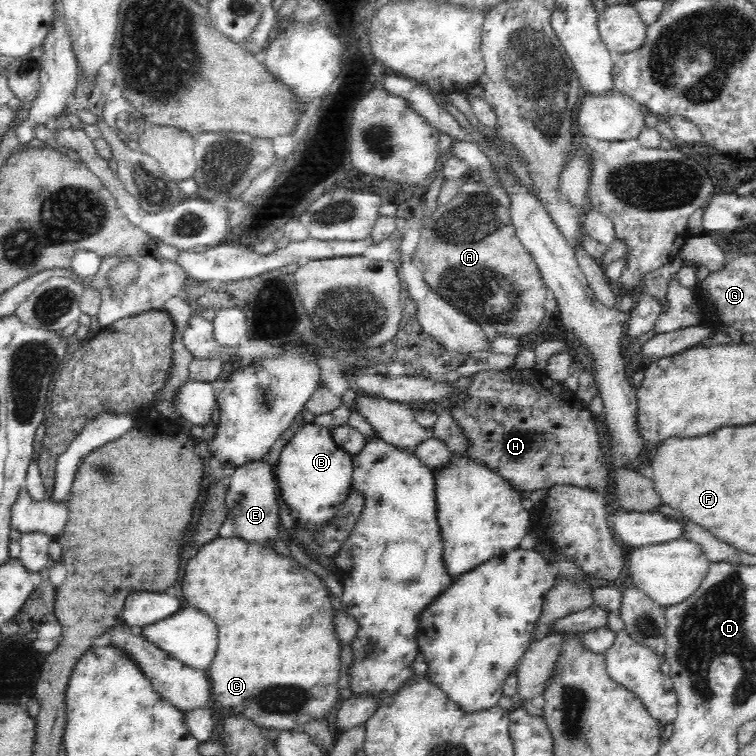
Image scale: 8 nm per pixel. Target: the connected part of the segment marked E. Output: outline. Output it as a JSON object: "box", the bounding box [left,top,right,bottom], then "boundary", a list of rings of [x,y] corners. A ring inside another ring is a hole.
{"box":[224,459,284,546],"boundary":[[[260,459],[241,467],[236,467],[234,474],[226,481],[228,488],[227,496],[224,500],[226,518],[234,522],[234,535],[248,542],[248,544],[260,544],[260,546],[270,546],[270,540],[284,538],[280,535],[280,515],[278,515],[278,498],[276,498],[276,482],[272,475],[272,468],[266,459]]]}

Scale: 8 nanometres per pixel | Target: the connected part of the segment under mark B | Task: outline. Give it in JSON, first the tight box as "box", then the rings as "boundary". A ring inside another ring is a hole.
{"box":[275,422,353,533],"boundary":[[[312,422],[306,423],[284,445],[275,470],[282,500],[290,508],[295,525],[300,525],[302,529],[306,529],[310,533],[321,533],[323,528],[333,521],[340,505],[345,503],[348,495],[352,492],[353,457],[336,444],[331,430],[330,426],[318,426]]]}

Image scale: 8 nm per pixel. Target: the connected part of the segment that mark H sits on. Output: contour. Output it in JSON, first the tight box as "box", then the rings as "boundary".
{"box":[450,367,610,493],"boundary":[[[516,367],[506,368],[504,370],[482,370],[476,374],[470,376],[470,386],[464,390],[464,396],[462,396],[462,401],[458,403],[452,402],[450,412],[452,418],[460,425],[466,436],[466,440],[470,442],[470,447],[461,454],[474,463],[480,463],[488,467],[491,471],[494,471],[500,477],[506,479],[513,487],[517,490],[540,490],[540,488],[550,488],[554,485],[572,485],[580,487],[588,487],[590,490],[599,490],[604,493],[608,478],[608,470],[610,470],[610,465],[606,462],[606,457],[604,456],[604,450],[600,446],[600,435],[598,435],[598,426],[596,422],[596,417],[593,413],[584,409],[582,401],[577,398],[577,395],[567,388],[557,380],[552,380],[549,378],[547,373],[542,374],[540,380],[536,380],[538,384],[534,384],[534,374],[538,376],[538,372],[532,372],[532,369],[518,370]]]}

